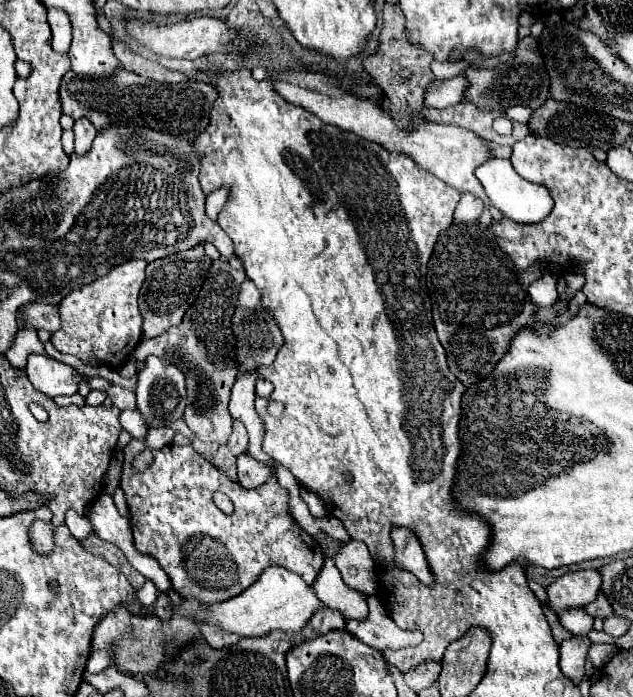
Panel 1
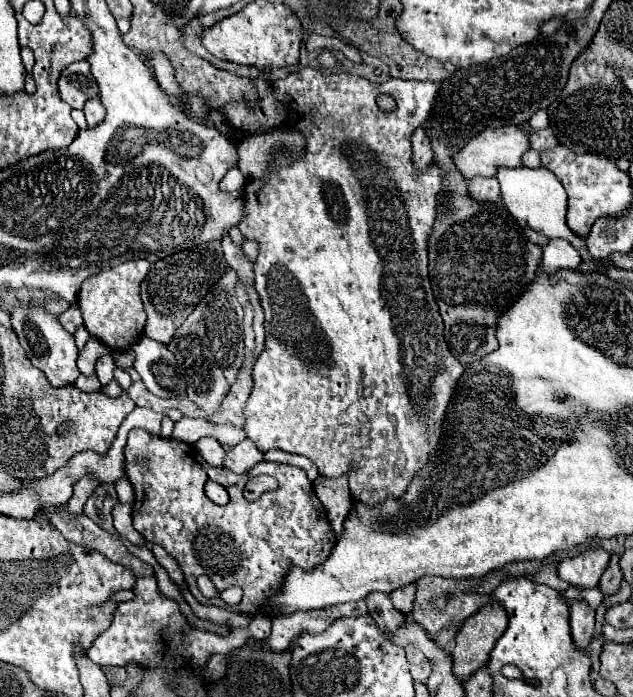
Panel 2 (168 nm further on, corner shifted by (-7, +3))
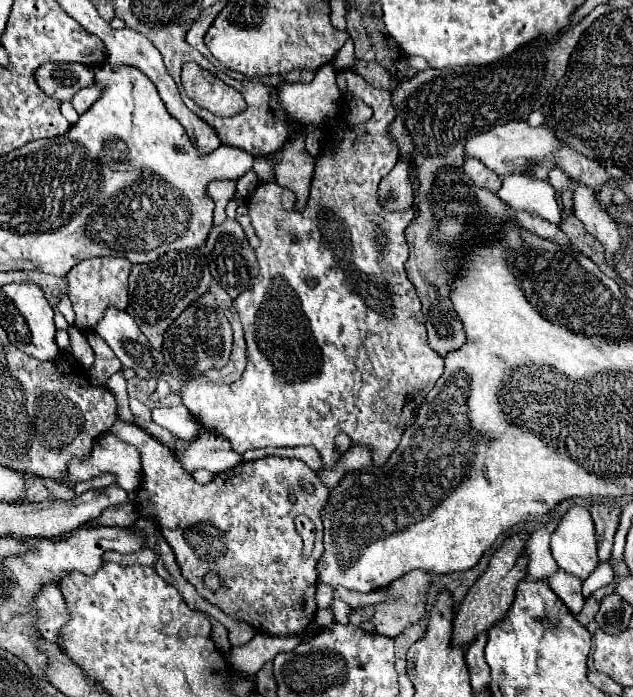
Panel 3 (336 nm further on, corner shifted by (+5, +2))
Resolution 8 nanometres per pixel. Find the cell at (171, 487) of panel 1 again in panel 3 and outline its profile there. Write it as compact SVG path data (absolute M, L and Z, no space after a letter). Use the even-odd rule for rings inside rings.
M116 420L110 432L140 450L144 482L136 498L138 510L140 514L156 516L184 578L210 604L236 620L252 624L258 632L272 636L304 632L318 610L314 598L318 582L316 562L324 552L320 512L330 494L318 474L302 460L270 456L242 462L202 486L180 466L168 446L136 424ZM300 480L310 480L316 492L308 494L300 486ZM290 494L296 496L296 504L288 500ZM300 514L308 516L316 526L316 540L308 558L302 556L302 538L294 526L294 518ZM210 572L218 574L226 586L216 592L208 590L204 576Z

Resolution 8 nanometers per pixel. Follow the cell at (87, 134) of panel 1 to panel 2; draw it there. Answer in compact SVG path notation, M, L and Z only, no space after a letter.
M94 97L94 99L88 99L88 103L84 105L84 115L86 115L86 121L88 121L88 127L96 127L102 123L106 111L104 111L104 105L100 103L100 97Z

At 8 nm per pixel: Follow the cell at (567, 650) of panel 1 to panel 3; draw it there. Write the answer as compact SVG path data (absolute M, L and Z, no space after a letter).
M560 570L554 572L550 578L548 578L548 584L550 588L562 598L562 602L572 610L572 614L578 614L582 604L584 604L584 596L582 596L582 580Z

